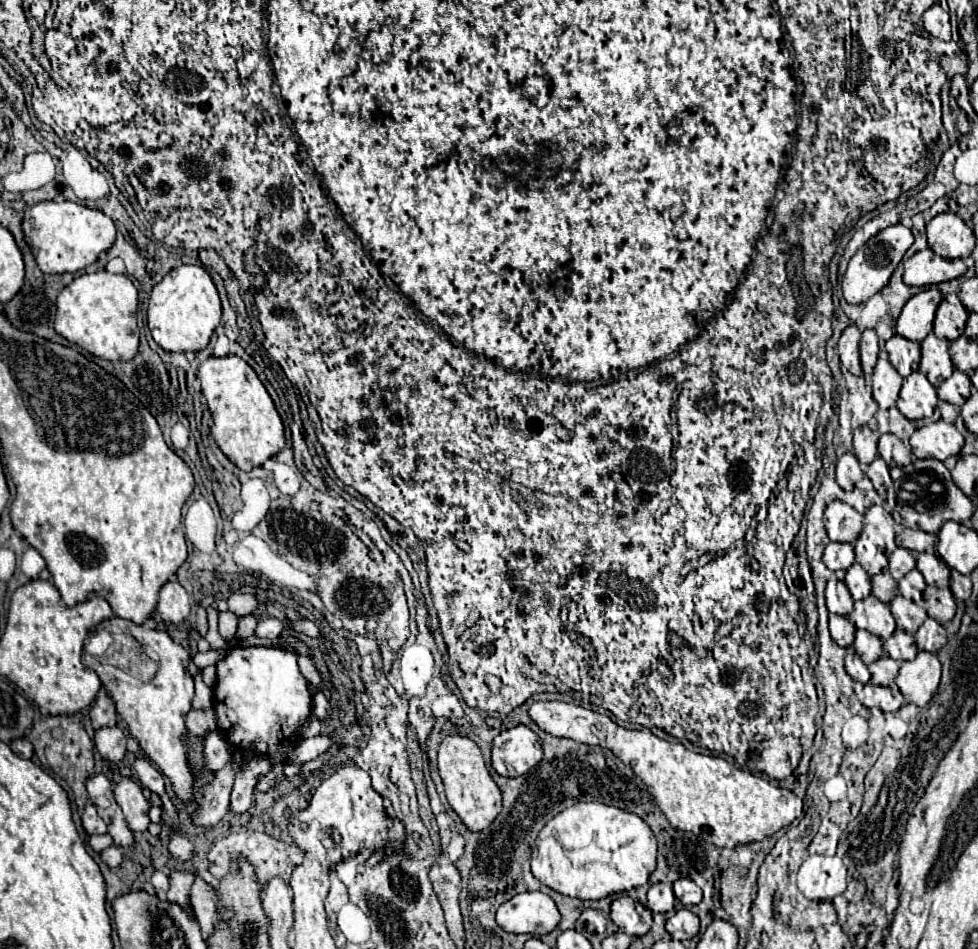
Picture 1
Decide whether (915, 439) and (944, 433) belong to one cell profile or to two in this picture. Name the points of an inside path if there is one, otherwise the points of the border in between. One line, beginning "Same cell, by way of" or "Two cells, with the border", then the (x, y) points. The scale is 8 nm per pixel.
Same cell, by way of (931, 436)

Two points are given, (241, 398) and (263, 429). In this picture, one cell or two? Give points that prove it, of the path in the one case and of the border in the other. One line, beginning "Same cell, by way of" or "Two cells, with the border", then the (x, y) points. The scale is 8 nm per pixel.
Same cell, by way of (255, 413)

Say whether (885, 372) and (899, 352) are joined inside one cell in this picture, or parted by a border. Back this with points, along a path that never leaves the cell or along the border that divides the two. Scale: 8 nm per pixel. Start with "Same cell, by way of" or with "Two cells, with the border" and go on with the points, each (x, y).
Two cells, with the border (883, 349), (887, 352), (887, 357), (889, 357), (889, 361), (892, 363), (892, 366), (896, 368), (900, 376), (903, 376), (903, 379)

